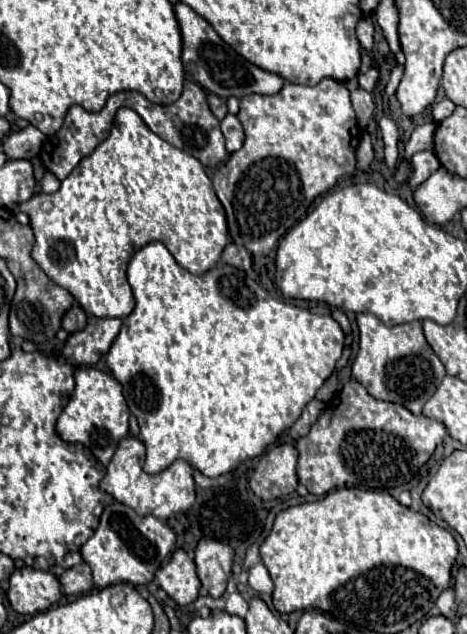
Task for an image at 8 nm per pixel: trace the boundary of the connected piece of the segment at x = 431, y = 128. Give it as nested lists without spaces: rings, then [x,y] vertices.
[[[432,122],[417,126],[411,134],[409,141],[406,143],[402,161],[408,161],[408,163],[410,163],[410,171],[412,171],[412,173],[414,173],[414,167],[412,167],[412,155],[414,155],[416,151],[433,148],[435,129],[436,125]]]

